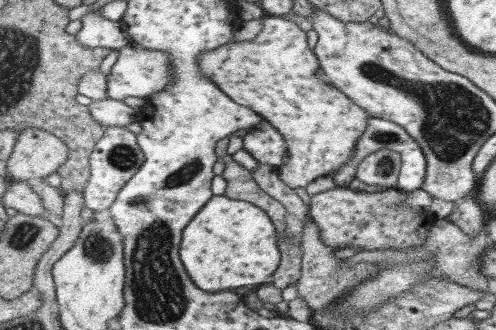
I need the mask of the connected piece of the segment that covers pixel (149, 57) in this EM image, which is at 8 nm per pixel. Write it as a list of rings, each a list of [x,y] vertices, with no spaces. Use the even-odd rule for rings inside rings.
[[[130,41],[125,47],[119,48],[119,59],[109,72],[107,85],[108,99],[124,101],[126,97],[148,98],[171,87],[171,55],[163,51],[151,51],[143,45]]]

